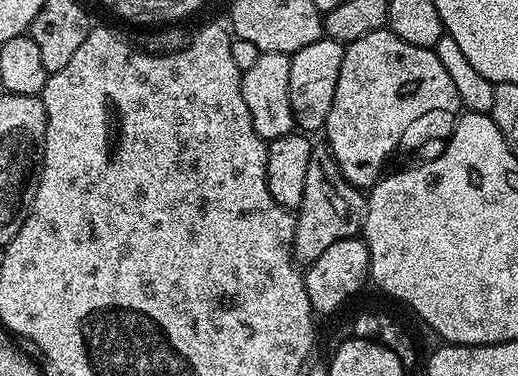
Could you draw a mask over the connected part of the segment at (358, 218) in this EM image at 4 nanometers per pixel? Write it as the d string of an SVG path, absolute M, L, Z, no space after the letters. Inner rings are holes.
M327 146L313 147L306 170L306 187L302 189L302 202L295 213L296 229L292 243L292 255L301 265L313 264L334 242L356 236L364 222L366 196L355 188L338 170Z

